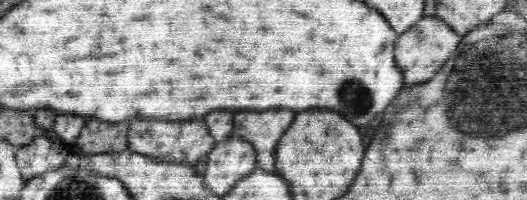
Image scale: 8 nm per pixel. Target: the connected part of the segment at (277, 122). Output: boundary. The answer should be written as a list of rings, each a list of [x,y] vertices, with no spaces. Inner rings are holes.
[[[265,110],[239,112],[233,120],[234,138],[249,142],[257,154],[257,166],[267,172],[275,171],[277,140],[293,122],[293,110]]]

